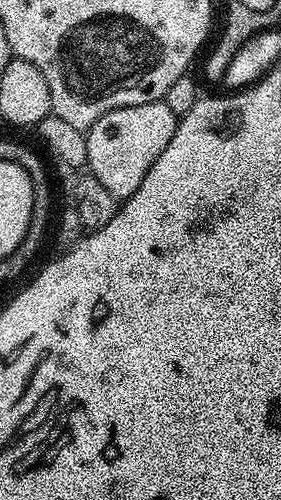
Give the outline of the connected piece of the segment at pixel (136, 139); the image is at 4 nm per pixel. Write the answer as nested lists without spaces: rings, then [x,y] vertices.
[[[164,100],[123,106],[119,110],[111,110],[111,114],[103,114],[103,118],[99,118],[99,122],[85,132],[88,175],[99,178],[107,194],[117,201],[128,200],[135,190],[139,190],[143,178],[147,178],[147,170],[155,166],[155,158],[167,150],[177,129],[178,119]]]

